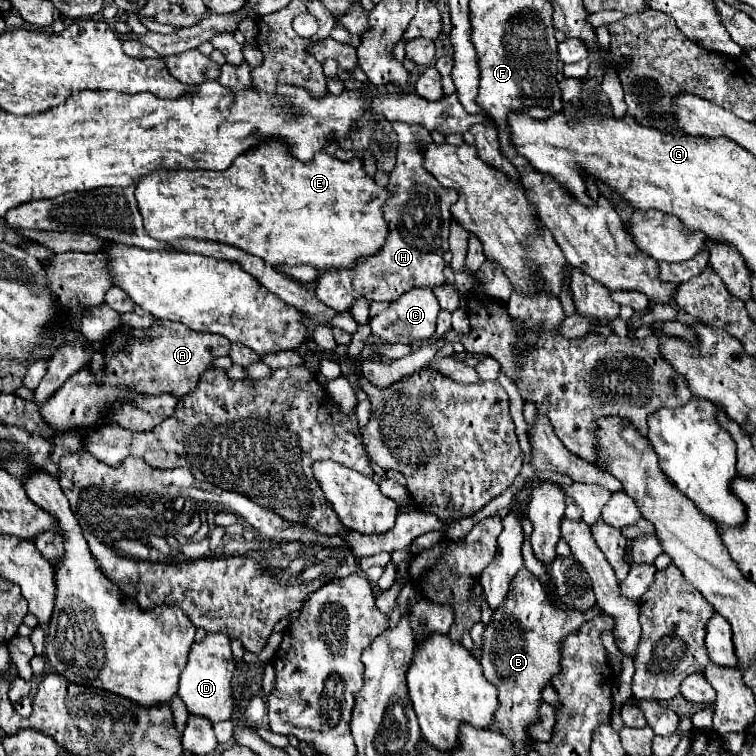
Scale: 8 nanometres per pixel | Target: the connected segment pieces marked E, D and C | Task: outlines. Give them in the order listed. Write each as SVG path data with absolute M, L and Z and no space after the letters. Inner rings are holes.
M266 140L264 144L260 144L254 150L248 150L248 154L238 156L232 166L228 170L224 170L224 174L216 174L212 170L172 170L172 172L162 172L156 170L144 178L140 178L140 182L136 184L136 200L138 200L138 210L144 218L144 228L148 230L148 236L168 242L172 244L176 238L198 238L198 240L208 240L208 242L222 242L228 246L236 246L252 256L262 258L268 266L300 266L300 264L310 264L318 270L326 270L326 268L352 268L356 258L360 256L372 256L380 250L380 246L384 244L384 238L388 234L386 230L386 222L382 218L382 204L388 198L388 188L380 188L376 186L376 182L364 172L362 168L362 160L354 158L350 162L340 162L334 156L328 156L324 150L320 150L312 162L304 164L296 158L292 158L288 154L288 148L284 142L278 140Z
M206 634L202 642L194 642L188 664L180 676L178 694L186 702L190 714L200 714L210 718L210 722L232 718L232 674L234 660L230 652L230 638L226 634Z
M416 288L416 290L408 290L408 294L402 294L400 298L396 298L396 302L390 302L390 306L384 312L380 312L378 316L374 316L370 320L370 328L372 328L372 334L376 338L380 338L382 342L416 344L420 340L430 338L436 332L438 312L440 312L440 304L438 304L434 292L428 288Z

